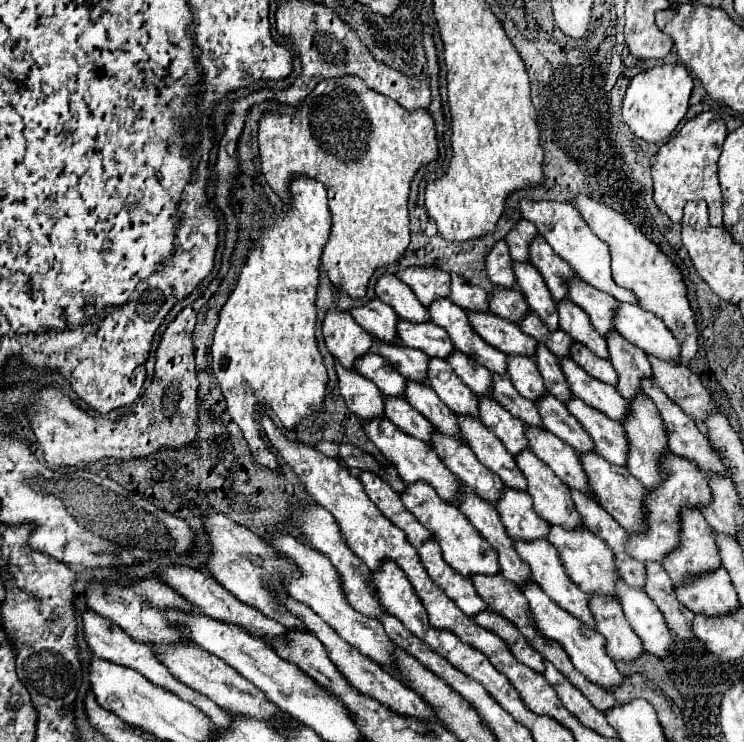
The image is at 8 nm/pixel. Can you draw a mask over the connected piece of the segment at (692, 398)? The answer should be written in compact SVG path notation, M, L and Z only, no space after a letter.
M647 354L653 370L653 382L677 402L685 414L689 414L697 424L701 424L709 412L719 410L713 402L697 374L679 362L663 362L657 356Z

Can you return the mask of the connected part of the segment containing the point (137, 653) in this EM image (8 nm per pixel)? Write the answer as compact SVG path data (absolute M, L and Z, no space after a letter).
M87 608L85 612L81 612L81 618L83 618L85 642L87 642L87 646L91 648L91 652L93 652L95 656L105 658L105 660L109 660L109 662L113 662L113 664L129 666L129 668L141 672L141 674L143 674L145 678L149 678L153 684L157 684L157 686L161 686L161 688L165 688L165 690L171 690L171 692L177 694L181 700L185 700L185 702L197 706L199 710L203 710L203 712L213 720L215 726L229 726L229 714L225 714L225 710L221 710L215 702L209 702L209 698L205 698L203 694L197 694L193 688L189 688L189 686L185 686L183 682L179 682L177 678L173 678L171 672L155 658L153 650L151 650L147 644L141 644L141 642L133 640L133 638L131 638L129 634L125 634L125 630L121 630L117 624L109 622L107 618L99 616L97 612L93 612L93 610L89 610L89 608Z

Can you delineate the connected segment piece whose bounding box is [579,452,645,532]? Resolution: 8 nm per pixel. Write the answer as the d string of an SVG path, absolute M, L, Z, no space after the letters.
M583 452L579 454L581 466L589 478L589 490L595 494L597 502L627 530L627 532L635 532L643 528L643 498L645 498L645 486L641 486L641 482L637 478L633 478L629 474L629 470L625 466L617 466L607 462L605 458L601 458L597 452Z

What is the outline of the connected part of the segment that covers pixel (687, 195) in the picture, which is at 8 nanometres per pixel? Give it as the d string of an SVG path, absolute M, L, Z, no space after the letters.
M701 112L693 120L685 122L683 128L665 142L651 168L653 174L653 200L661 212L665 212L673 222L681 222L683 206L689 200L705 200L709 208L711 226L721 226L723 222L723 204L721 190L717 180L717 160L721 156L721 146L725 142L727 128L719 114Z

